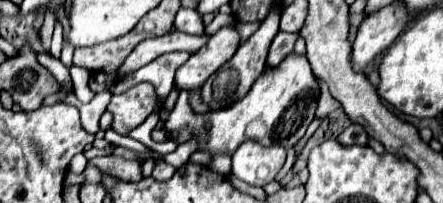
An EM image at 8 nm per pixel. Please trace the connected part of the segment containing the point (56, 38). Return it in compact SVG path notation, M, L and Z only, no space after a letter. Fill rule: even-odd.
M56 21L51 42L51 55L57 59L60 59L62 46L63 46L63 27L58 21Z

